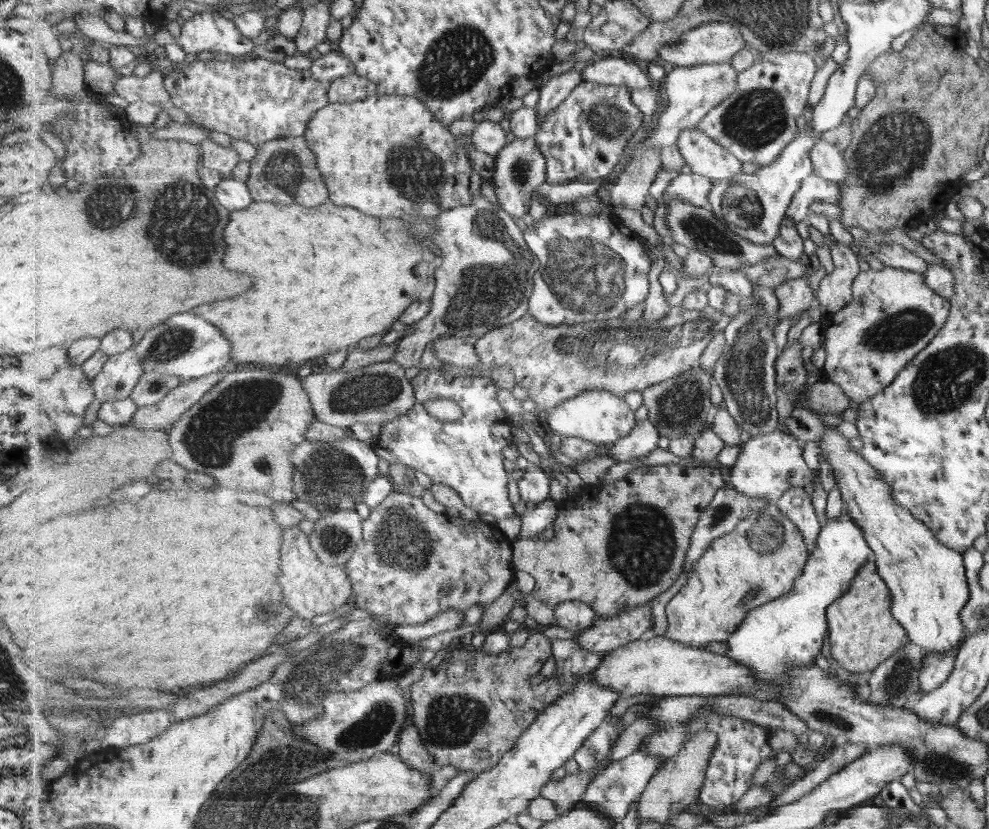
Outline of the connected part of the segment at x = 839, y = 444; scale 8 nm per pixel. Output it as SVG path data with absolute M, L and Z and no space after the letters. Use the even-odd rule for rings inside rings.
M833 425L826 426L829 426L829 429L821 439L819 456L827 458L827 462L835 470L836 484L842 502L847 504L848 515L859 524L859 528L863 528L867 542L874 549L878 575L890 589L890 612L894 620L906 630L908 642L919 646L924 655L933 652L940 656L944 652L949 652L962 639L963 624L959 620L959 613L970 598L962 555L954 549L947 548L918 517L895 503L891 497L890 485L882 479L878 469L863 457L861 450L851 450L849 440L839 430L835 430Z

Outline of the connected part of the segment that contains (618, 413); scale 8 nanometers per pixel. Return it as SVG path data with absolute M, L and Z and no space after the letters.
M605 390L581 392L574 399L567 400L549 414L549 428L564 437L577 437L599 446L610 446L631 434L637 426L635 412L629 408L623 397Z

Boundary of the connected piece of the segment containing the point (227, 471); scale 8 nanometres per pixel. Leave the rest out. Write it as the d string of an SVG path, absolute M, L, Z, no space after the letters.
M266 367L231 370L172 426L169 431L170 458L188 471L215 476L221 484L263 492L277 500L296 502L293 454L295 448L307 440L305 433L315 419L314 404L303 388L301 378L292 371Z

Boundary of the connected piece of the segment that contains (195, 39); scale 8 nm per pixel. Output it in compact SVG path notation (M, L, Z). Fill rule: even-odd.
M199 12L181 29L177 41L189 59L195 59L199 52L205 50L235 56L251 54L255 50L254 40L246 37L234 20L224 18L221 13Z

